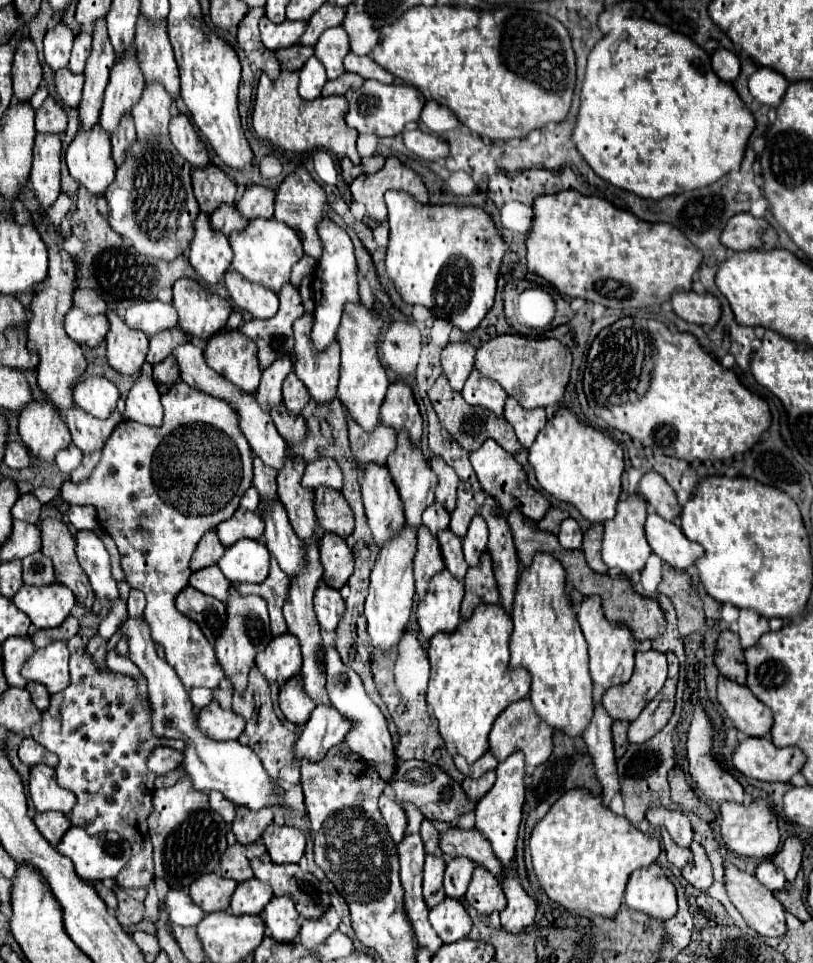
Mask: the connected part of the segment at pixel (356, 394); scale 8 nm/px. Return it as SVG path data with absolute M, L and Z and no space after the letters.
M346 303L342 313L342 321L336 333L336 339L342 349L342 365L340 365L340 383L338 383L338 399L344 403L350 417L364 427L364 431L372 431L378 423L380 405L384 401L386 389L390 385L386 369L378 357L378 339L382 333L384 319L380 313L366 309L362 303Z

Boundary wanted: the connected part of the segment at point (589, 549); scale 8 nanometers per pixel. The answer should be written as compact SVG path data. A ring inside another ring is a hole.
M592 525L592 527L584 533L582 551L586 553L586 561L588 561L588 565L590 565L594 571L606 573L608 567L606 567L604 561L600 559L600 549L602 549L602 525Z

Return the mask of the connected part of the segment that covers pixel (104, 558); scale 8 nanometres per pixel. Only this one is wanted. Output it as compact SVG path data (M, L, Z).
M88 529L76 531L74 541L76 541L76 557L80 561L80 567L90 577L90 583L92 583L94 593L96 593L96 599L102 605L96 615L100 619L104 619L108 615L110 601L118 597L116 581L114 581L114 577L110 573L108 551L106 551L104 543L100 541L100 537L94 531L88 531Z

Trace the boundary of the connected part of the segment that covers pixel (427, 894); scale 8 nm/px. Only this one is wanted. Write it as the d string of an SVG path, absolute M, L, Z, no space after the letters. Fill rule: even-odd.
M426 855L426 865L424 865L424 899L428 907L438 905L446 893L442 889L442 879L444 879L444 869L446 861L436 855Z

